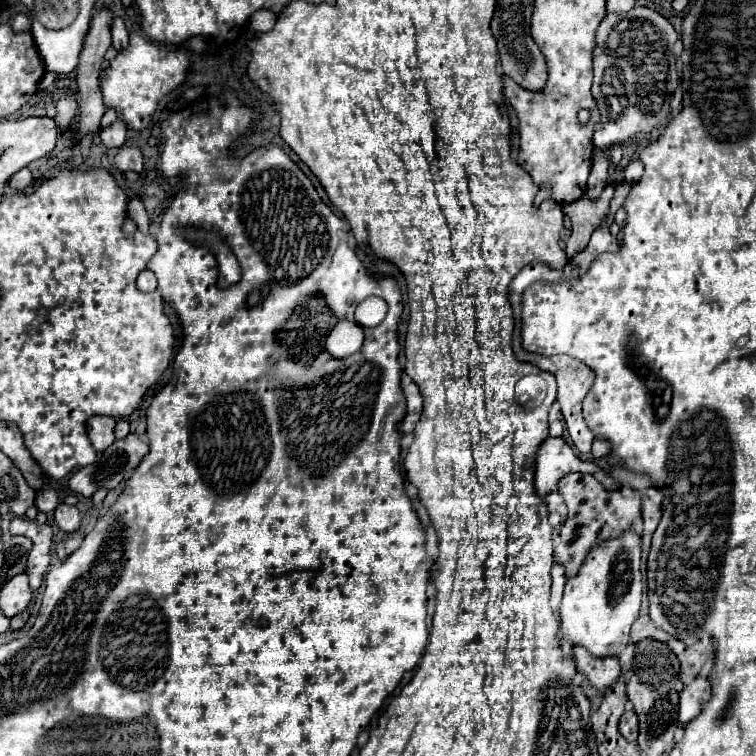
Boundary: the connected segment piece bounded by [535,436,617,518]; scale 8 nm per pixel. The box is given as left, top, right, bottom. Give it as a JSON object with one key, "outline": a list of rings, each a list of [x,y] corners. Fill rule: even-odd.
{"outline":[[[553,436],[545,438],[545,442],[541,444],[541,448],[537,450],[537,456],[535,456],[535,490],[537,490],[539,498],[547,504],[549,512],[559,512],[563,518],[567,516],[567,508],[565,508],[565,502],[561,500],[561,496],[557,494],[557,482],[559,482],[565,474],[569,474],[569,472],[593,474],[593,476],[597,476],[597,480],[599,480],[601,484],[607,486],[608,491],[611,490],[612,492],[617,489],[615,480],[613,480],[609,474],[605,474],[595,462],[581,462],[581,460],[575,456],[573,448],[571,448],[561,436],[557,436],[557,438],[553,438]]]}

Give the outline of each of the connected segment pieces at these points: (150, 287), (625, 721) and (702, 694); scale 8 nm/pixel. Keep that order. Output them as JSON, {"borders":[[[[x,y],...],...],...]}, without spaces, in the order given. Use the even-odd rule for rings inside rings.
{"borders":[[[[143,270],[143,272],[139,274],[139,278],[137,278],[137,288],[139,288],[141,292],[153,292],[153,290],[157,288],[157,278],[155,278],[155,274],[153,274],[151,270]]],[[[631,710],[631,712],[625,712],[625,714],[621,716],[619,732],[621,732],[629,742],[635,742],[635,740],[637,740],[639,726],[637,726],[637,714],[635,714],[633,710]]],[[[695,678],[689,686],[685,686],[683,692],[679,694],[679,724],[685,726],[693,718],[697,718],[703,704],[709,698],[711,698],[711,690],[705,678]]]]}

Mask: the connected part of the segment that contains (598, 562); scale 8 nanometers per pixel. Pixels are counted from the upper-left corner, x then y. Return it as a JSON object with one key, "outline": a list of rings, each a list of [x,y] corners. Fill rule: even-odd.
{"outline":[[[633,528],[627,530],[627,534],[615,538],[613,542],[595,546],[589,558],[585,560],[585,566],[581,566],[579,574],[575,578],[569,578],[565,584],[561,602],[561,628],[559,628],[561,640],[571,642],[571,646],[583,646],[597,658],[607,658],[607,656],[619,658],[629,644],[631,624],[639,616],[641,594],[643,594],[643,580],[639,570],[641,570],[641,540]]]}

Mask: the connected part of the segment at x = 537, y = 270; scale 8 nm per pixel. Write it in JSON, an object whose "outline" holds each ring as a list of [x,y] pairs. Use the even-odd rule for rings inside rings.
{"outline":[[[531,262],[511,282],[511,306],[513,308],[521,306],[521,294],[535,282],[567,282],[567,280],[569,278],[565,272],[555,272],[541,262]]]}

